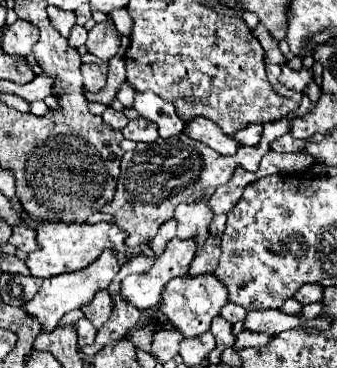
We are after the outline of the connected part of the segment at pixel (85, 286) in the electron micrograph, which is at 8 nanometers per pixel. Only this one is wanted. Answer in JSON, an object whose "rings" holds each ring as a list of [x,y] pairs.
{"rings":[[[105,251],[95,263],[91,263],[89,267],[81,269],[81,271],[73,271],[73,273],[63,273],[63,275],[57,275],[57,277],[49,277],[43,281],[39,293],[27,301],[23,305],[23,311],[29,315],[29,317],[35,317],[39,323],[41,323],[41,329],[43,331],[53,331],[59,323],[59,319],[73,311],[73,309],[81,309],[83,305],[89,305],[93,295],[101,289],[107,289],[113,281],[113,277],[119,273],[119,261],[117,257],[111,253],[111,251]]]}

